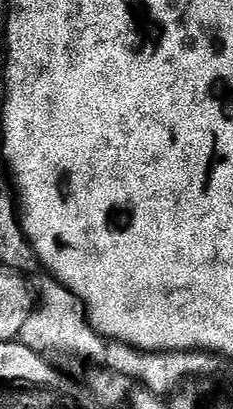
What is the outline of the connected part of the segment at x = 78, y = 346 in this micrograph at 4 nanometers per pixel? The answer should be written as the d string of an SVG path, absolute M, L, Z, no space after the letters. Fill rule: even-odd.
M51 284L44 290L44 299L39 299L38 305L33 309L30 320L22 328L19 341L37 352L52 354L69 354L72 358L103 359L106 349L105 339L101 338L88 322L80 301L64 286Z

